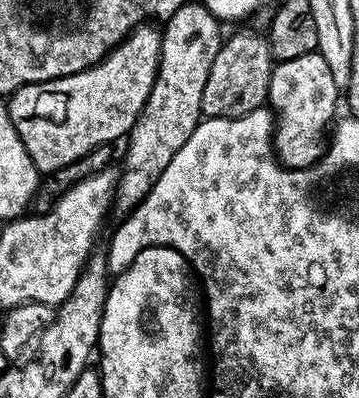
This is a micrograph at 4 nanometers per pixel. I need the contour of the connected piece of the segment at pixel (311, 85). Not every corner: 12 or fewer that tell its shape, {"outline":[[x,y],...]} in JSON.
{"outline":[[316,52],[276,61],[267,102],[273,145],[314,166],[341,88]]}

